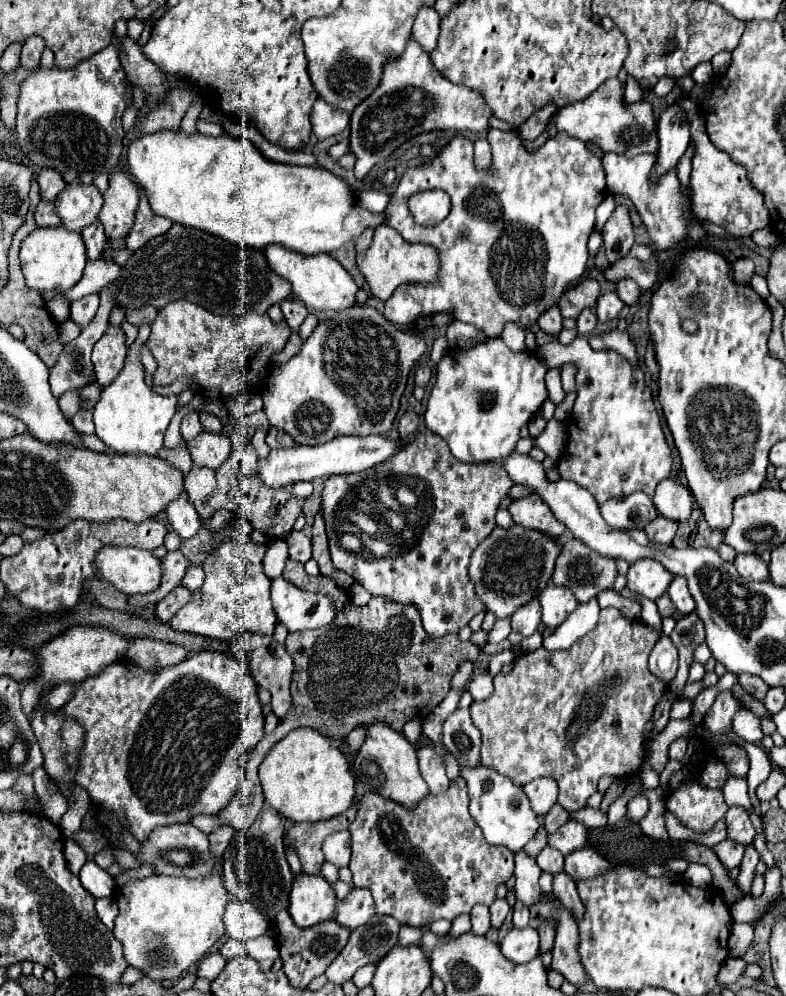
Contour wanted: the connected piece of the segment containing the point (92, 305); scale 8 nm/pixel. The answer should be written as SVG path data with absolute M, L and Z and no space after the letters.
M96 293L86 295L86 297L78 299L78 301L74 301L74 303L70 305L70 319L72 319L76 325L80 325L80 329L86 327L86 325L94 319L96 309L98 309L98 303L100 303L100 299L98 299Z

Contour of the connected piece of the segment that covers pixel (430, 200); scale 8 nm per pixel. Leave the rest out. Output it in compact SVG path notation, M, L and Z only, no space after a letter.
M420 191L408 199L408 209L416 223L434 225L450 213L450 199L444 191Z

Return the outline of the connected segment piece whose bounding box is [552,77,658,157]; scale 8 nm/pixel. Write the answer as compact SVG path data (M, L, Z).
M618 77L606 79L588 99L580 103L572 103L562 107L554 117L552 123L558 131L566 131L568 135L594 141L604 153L620 153L626 157L634 157L640 153L656 153L658 139L656 139L656 117L654 107L648 101L628 103L624 99L624 83Z

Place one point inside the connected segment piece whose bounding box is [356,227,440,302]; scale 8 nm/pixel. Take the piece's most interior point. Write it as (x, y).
(389, 261)

